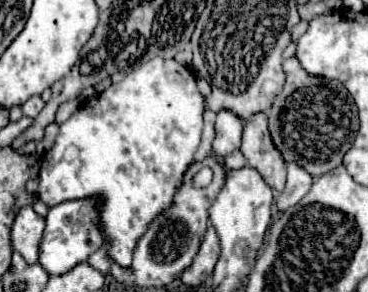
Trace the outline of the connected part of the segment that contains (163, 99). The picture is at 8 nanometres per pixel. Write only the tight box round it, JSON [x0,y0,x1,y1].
[38,57,206,267]

